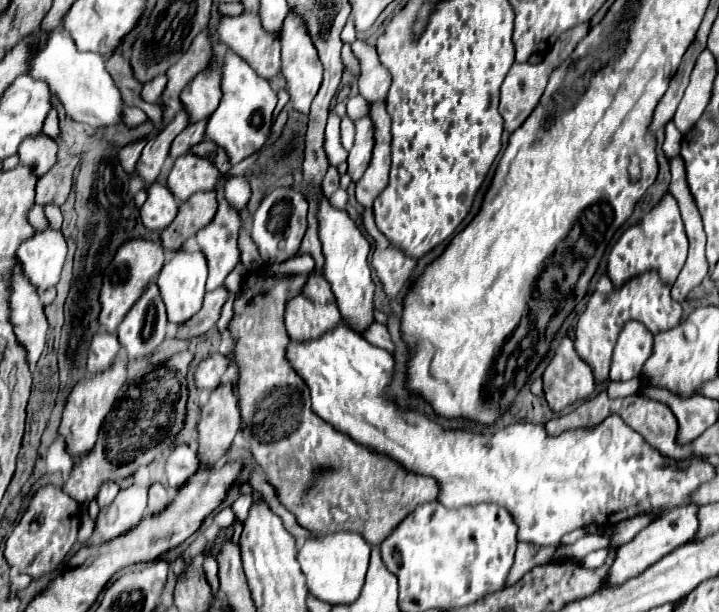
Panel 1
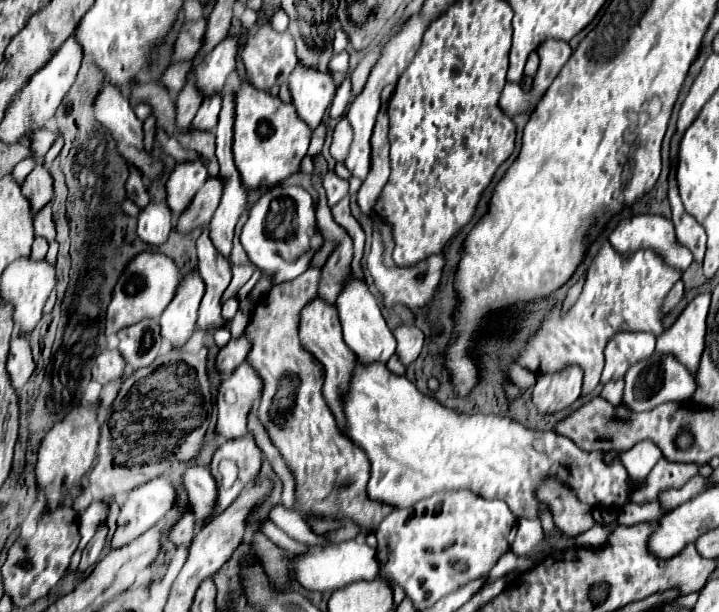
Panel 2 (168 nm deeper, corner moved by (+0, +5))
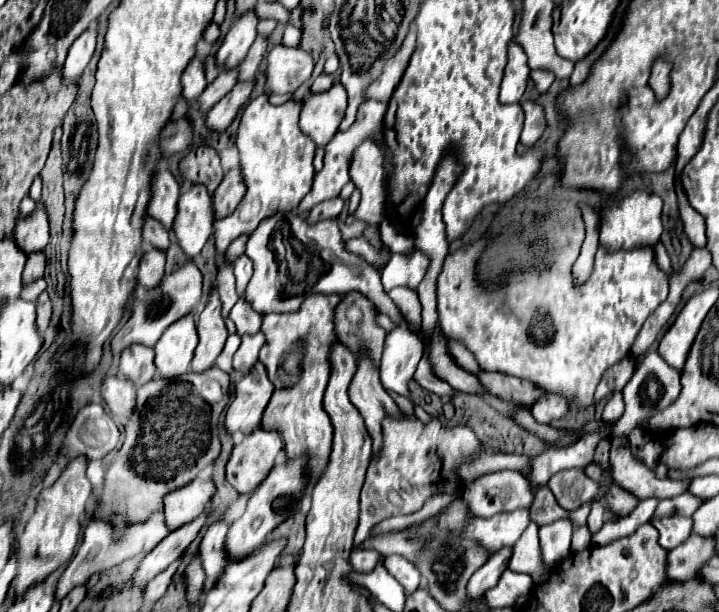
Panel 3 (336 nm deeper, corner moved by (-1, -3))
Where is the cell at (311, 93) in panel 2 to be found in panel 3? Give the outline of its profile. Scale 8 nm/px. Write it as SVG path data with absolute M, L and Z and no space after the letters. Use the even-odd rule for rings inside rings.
M333 85L329 91L311 93L303 99L303 113L299 127L313 139L317 147L325 147L335 133L347 109L347 93L343 85Z

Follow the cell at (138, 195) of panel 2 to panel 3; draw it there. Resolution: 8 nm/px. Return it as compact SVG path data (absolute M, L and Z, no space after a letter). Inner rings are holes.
M147 217L147 225L143 229L143 245L155 247L159 251L165 251L169 247L169 233L163 229L163 225L155 225L151 217Z

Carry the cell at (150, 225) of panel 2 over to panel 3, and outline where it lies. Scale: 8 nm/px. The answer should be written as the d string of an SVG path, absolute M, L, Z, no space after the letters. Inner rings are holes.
M149 249L139 265L137 285L143 289L155 289L163 279L163 267L165 267L165 253L157 249Z

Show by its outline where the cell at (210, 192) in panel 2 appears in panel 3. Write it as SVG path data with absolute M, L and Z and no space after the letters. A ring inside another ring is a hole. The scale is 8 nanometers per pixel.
M231 169L225 173L221 185L217 187L215 195L213 195L213 205L215 205L215 217L227 217L235 211L235 207L239 205L239 201L243 199L247 187L243 183L243 175L241 169Z

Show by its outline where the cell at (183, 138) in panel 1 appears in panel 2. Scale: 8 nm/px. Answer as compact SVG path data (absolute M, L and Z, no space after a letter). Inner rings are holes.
M212 95L202 101L202 107L198 109L190 129L192 131L210 131L218 123L218 113L220 113L220 95Z

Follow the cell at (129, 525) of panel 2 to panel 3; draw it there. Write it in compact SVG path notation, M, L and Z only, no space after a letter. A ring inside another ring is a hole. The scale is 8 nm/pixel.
M197 477L195 481L187 483L183 489L177 489L175 493L169 493L165 497L165 521L171 531L187 525L195 517L199 517L205 507L209 505L211 497L215 493L213 479Z

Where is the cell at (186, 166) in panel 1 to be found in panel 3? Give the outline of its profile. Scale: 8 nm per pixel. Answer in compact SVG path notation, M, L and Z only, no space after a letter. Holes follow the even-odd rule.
M193 185L189 191L181 193L179 217L175 217L175 237L179 247L187 257L199 255L203 245L213 233L213 201L203 185Z

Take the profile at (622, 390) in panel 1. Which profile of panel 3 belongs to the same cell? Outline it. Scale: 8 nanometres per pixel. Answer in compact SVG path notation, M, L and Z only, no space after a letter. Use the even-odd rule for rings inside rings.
M613 393L611 395L611 399L607 401L607 405L605 405L605 411L603 411L603 419L605 419L605 423L607 425L613 425L613 423L617 423L619 419L621 419L621 415L623 415L623 411L625 411L625 403L623 403L623 395L621 393Z

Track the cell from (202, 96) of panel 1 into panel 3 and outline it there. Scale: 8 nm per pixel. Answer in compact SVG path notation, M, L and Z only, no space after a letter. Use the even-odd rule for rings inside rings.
M247 11L243 13L235 25L229 29L229 33L225 35L219 51L217 51L217 65L221 69L233 69L237 67L243 57L247 55L249 47L253 45L255 37L257 37L257 15L255 11Z

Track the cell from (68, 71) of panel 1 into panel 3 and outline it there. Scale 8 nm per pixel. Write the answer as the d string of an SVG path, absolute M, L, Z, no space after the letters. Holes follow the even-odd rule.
M159 169L159 173L155 173L155 193L151 193L149 215L155 221L159 221L167 231L173 229L177 201L179 201L179 185L175 177L167 169Z

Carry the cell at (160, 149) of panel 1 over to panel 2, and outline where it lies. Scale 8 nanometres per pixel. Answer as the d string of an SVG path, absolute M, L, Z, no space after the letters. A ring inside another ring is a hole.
M194 77L184 85L184 89L178 95L176 101L176 127L178 129L188 129L190 121L194 119L198 107L202 103L202 95L194 87Z

